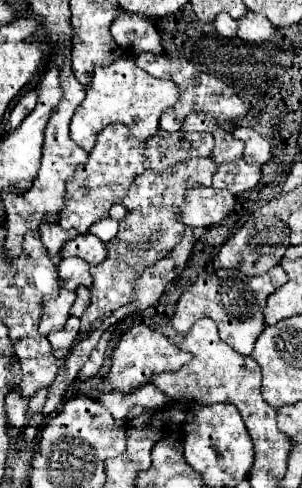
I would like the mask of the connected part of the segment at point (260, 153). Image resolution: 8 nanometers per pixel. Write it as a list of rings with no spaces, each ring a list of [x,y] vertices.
[[[236,128],[236,130],[234,130],[234,136],[246,144],[244,160],[246,160],[248,164],[262,166],[262,164],[266,164],[266,162],[272,158],[272,148],[270,148],[270,144],[268,144],[258,132],[254,132],[254,130],[250,130],[250,128]]]

